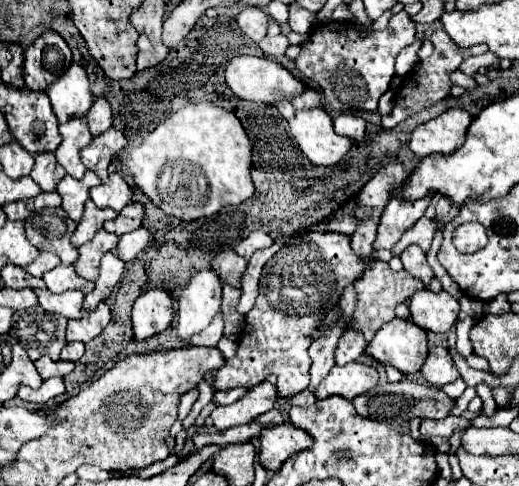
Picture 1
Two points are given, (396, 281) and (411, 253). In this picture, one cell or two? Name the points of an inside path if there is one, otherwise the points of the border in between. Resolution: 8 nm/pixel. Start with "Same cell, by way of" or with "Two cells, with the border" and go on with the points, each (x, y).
Two cells, with the border (404, 269), (408, 273), (410, 273), (410, 275), (413, 275), (415, 278), (421, 280), (421, 282), (423, 282), (424, 284), (424, 289)

